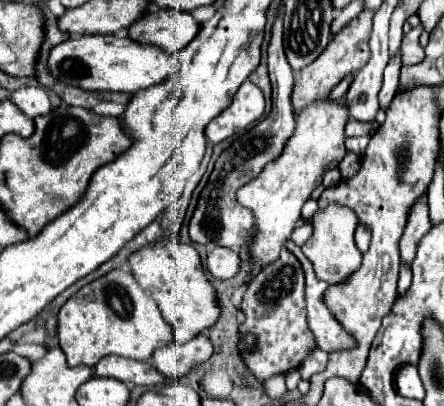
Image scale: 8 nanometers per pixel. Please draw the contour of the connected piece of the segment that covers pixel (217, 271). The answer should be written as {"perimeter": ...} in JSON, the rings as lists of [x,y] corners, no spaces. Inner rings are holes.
{"perimeter":[[[208,247],[208,271],[216,279],[230,279],[240,271],[240,257],[228,247]]]}

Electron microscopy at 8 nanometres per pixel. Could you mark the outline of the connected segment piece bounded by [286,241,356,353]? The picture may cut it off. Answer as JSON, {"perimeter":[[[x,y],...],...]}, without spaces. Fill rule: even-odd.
{"perimeter":[[[288,241],[286,249],[290,249],[302,263],[304,273],[306,273],[306,307],[308,307],[308,325],[312,333],[316,335],[318,347],[326,353],[336,353],[336,351],[348,351],[356,347],[356,339],[352,339],[342,325],[338,325],[336,317],[326,309],[324,305],[324,291],[328,285],[324,281],[318,281],[314,275],[312,263],[308,257],[302,253],[302,249]]]}

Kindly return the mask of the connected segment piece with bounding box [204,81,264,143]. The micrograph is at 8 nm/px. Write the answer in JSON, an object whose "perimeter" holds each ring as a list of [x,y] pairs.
{"perimeter":[[[244,81],[238,93],[234,95],[230,107],[222,111],[218,117],[214,117],[210,125],[206,125],[204,135],[212,143],[220,143],[232,137],[234,133],[246,129],[262,115],[264,115],[264,95],[260,87],[256,87],[252,81]]]}

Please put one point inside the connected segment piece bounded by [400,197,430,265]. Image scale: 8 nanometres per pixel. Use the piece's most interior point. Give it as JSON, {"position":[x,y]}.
{"position":[418,223]}

